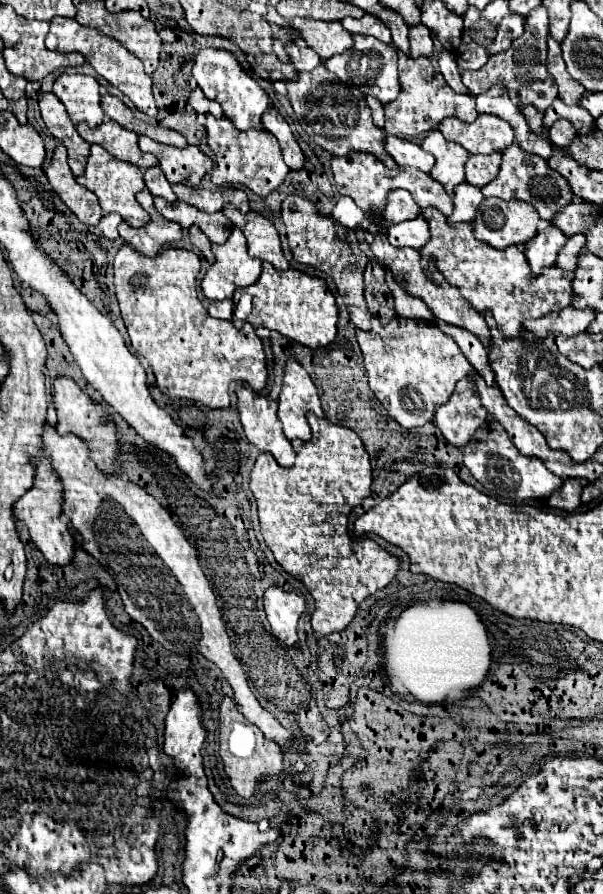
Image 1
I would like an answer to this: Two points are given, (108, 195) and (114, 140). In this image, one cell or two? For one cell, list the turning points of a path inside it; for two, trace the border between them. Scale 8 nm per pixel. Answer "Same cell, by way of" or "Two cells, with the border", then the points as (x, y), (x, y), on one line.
Two cells, with the border (91, 144), (100, 145), (115, 159), (130, 163), (132, 166), (137, 166), (140, 170), (144, 170)

